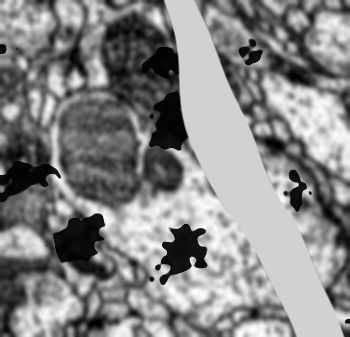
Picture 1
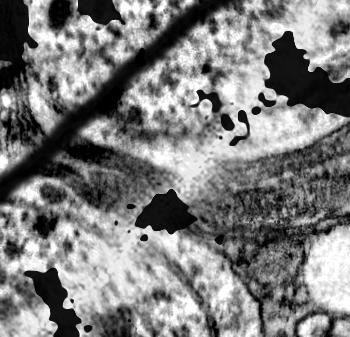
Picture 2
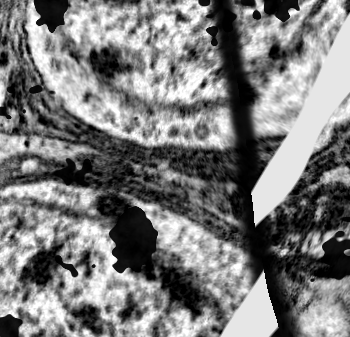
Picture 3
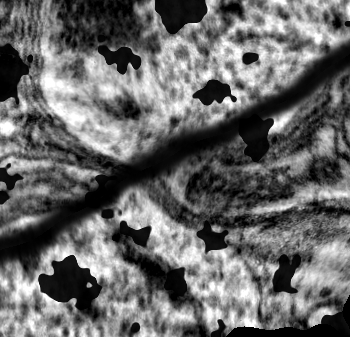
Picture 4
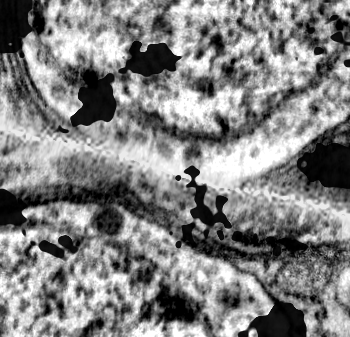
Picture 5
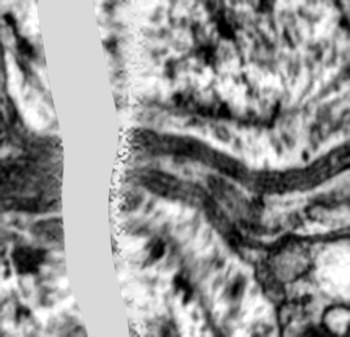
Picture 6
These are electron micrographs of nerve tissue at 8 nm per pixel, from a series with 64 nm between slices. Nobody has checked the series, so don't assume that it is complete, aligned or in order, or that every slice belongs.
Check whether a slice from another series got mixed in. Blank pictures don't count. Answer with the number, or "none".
1

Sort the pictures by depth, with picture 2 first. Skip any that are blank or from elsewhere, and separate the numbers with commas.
2, 6, 5, 3, 4

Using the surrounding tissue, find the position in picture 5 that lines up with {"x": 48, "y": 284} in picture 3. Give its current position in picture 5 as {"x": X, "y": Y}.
{"x": 61, "y": 305}

